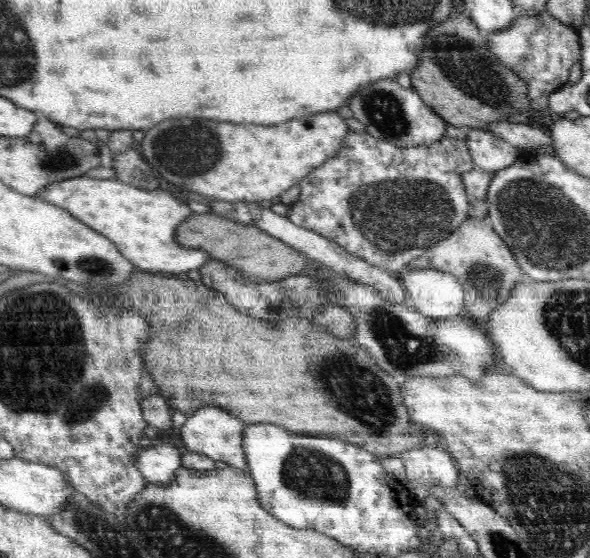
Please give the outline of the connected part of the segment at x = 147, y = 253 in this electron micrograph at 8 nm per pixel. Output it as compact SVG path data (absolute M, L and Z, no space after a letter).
M82 176L47 185L35 196L68 210L95 231L107 235L138 270L177 274L199 269L211 259L208 251L184 247L178 242L179 225L193 212L184 202L160 188L148 191L117 178L100 180Z

